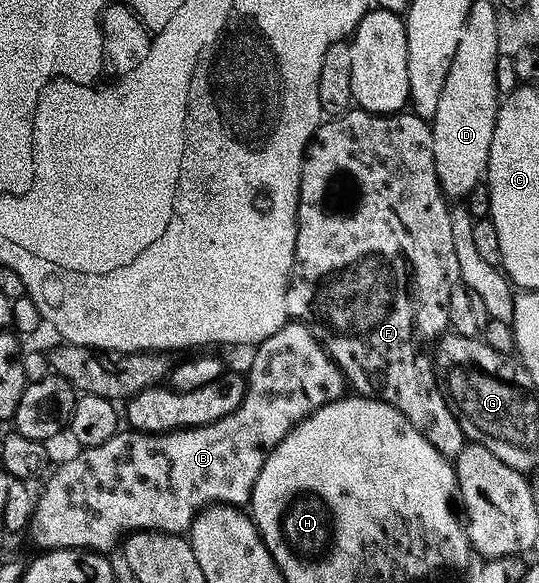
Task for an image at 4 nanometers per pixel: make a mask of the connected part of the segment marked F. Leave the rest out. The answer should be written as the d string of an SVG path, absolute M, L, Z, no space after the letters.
M356 108L342 118L325 121L316 131L311 146L306 151L304 169L300 171L300 217L296 237L296 266L292 269L292 279L286 292L288 317L293 322L304 323L315 334L317 341L327 351L328 357L342 368L347 385L352 386L361 398L370 398L392 406L414 424L442 452L442 456L454 460L465 446L469 445L459 417L450 405L445 391L437 377L430 372L429 359L420 355L420 349L429 342L435 343L441 336L449 333L450 302L456 286L461 285L458 252L454 249L454 224L449 199L440 188L438 169L435 168L434 136L432 127L425 119L417 118L415 113L405 112L395 116L365 114Z

